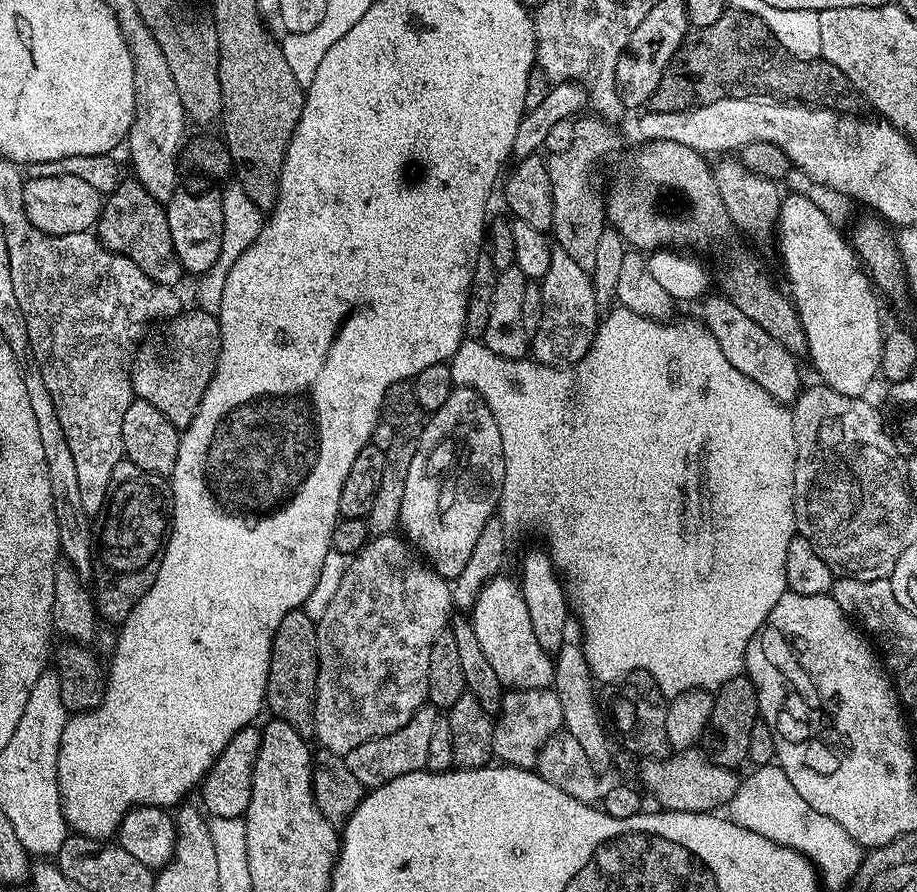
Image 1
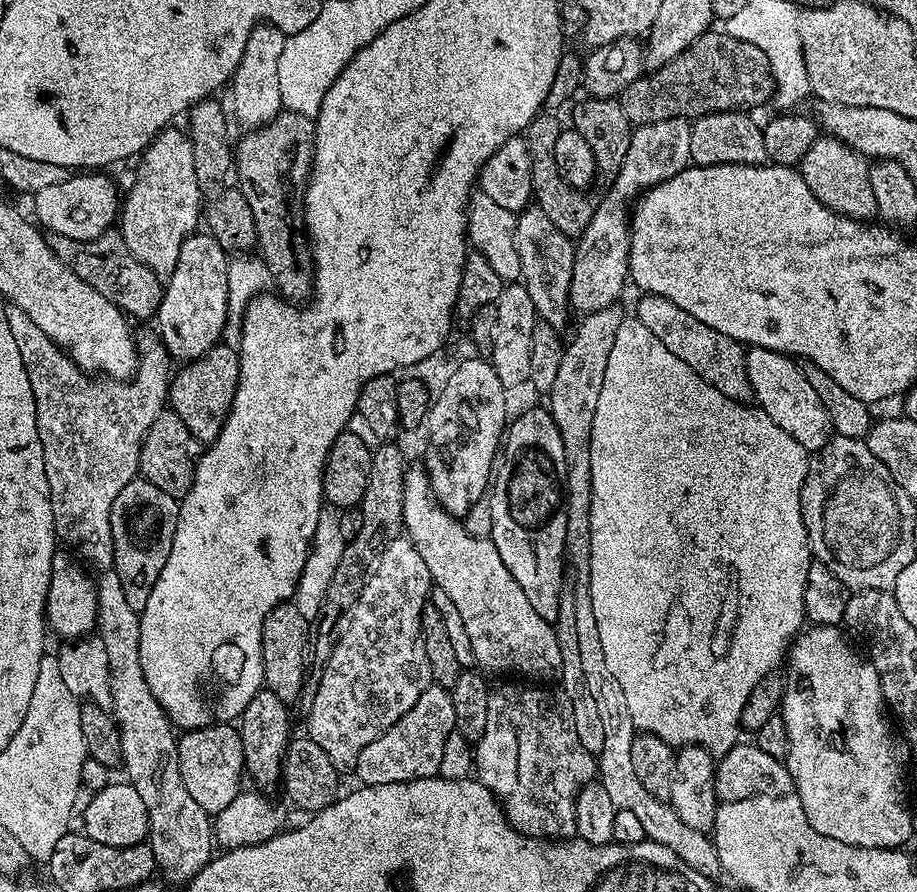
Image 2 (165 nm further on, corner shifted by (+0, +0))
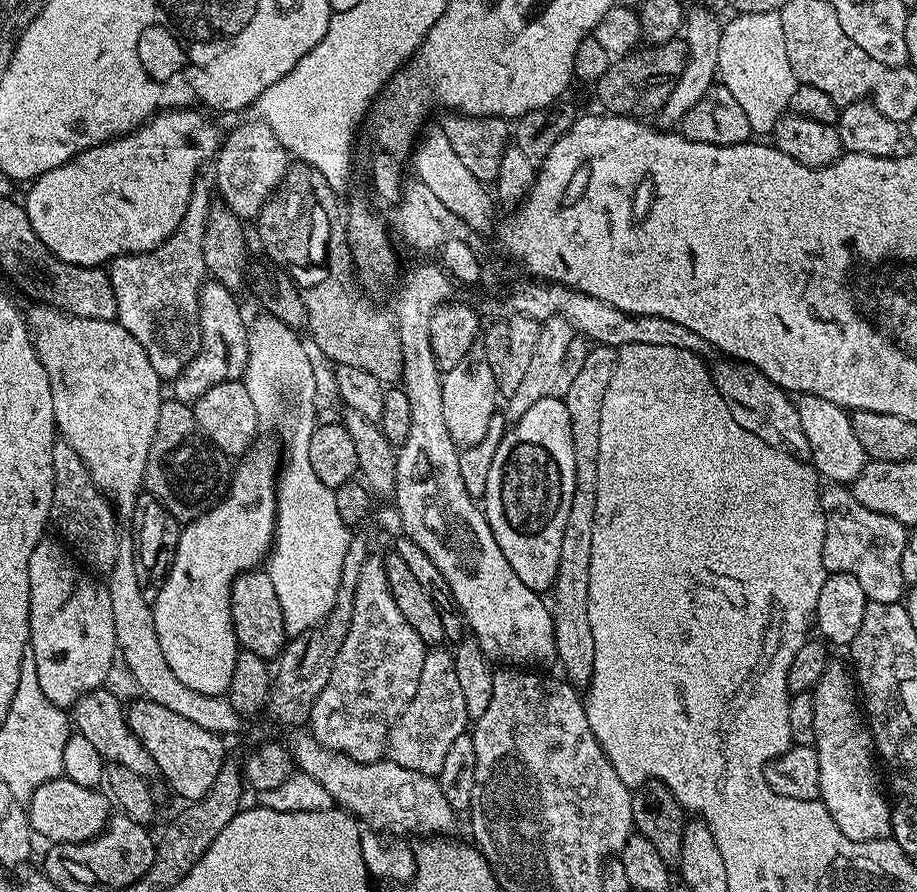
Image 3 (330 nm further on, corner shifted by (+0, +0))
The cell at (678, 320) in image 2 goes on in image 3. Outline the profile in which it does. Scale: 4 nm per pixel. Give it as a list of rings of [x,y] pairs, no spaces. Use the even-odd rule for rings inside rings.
[[[720,358],[716,365],[711,365],[710,371],[718,394],[722,394],[722,402],[726,402],[726,410],[730,410],[734,422],[738,422],[742,430],[750,430],[750,434],[762,438],[766,446],[774,446],[797,458],[808,456],[806,434],[802,431],[798,410],[789,393],[770,382],[770,378],[766,378],[766,374],[759,372],[754,365],[740,360]]]

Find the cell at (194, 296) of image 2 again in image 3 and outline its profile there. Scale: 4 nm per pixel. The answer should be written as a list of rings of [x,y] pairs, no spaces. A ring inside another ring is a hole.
[[[209,279],[200,286],[198,318],[200,319],[200,352],[171,381],[171,395],[184,404],[192,404],[210,386],[239,380],[244,375],[248,361],[248,329],[246,319],[240,313],[237,293],[230,291],[216,280]]]

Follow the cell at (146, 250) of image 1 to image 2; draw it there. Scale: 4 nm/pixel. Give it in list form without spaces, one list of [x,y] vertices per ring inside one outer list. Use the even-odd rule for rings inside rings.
[[[109,230],[93,240],[75,240],[59,236],[56,232],[48,232],[46,239],[50,250],[54,250],[64,265],[74,270],[78,278],[94,286],[94,290],[98,290],[98,294],[105,296],[111,304],[119,306],[120,311],[133,321],[151,321],[155,317],[164,297],[164,284],[161,277],[154,274],[154,270],[139,264],[134,254],[126,250],[126,242],[120,237],[119,231]]]

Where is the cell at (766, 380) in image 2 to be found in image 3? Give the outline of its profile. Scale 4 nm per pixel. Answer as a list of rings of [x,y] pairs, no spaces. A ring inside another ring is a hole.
[[[801,395],[795,401],[802,431],[806,434],[810,463],[825,481],[832,484],[851,485],[863,472],[866,457],[862,445],[854,434],[851,415],[826,398]]]

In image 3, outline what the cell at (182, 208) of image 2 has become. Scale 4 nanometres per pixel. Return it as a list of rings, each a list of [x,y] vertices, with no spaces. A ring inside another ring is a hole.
[[[197,176],[178,230],[174,230],[162,246],[149,252],[116,256],[106,268],[118,302],[116,320],[138,338],[150,358],[150,366],[154,366],[162,378],[175,378],[200,352],[198,298],[200,286],[206,280],[202,242],[206,238],[206,218],[213,202],[213,177]]]

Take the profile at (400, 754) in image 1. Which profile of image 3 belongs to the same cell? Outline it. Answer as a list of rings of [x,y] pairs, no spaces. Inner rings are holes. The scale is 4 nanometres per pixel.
[[[436,646],[425,651],[418,690],[414,690],[414,698],[404,713],[392,723],[386,745],[387,759],[418,774],[434,777],[439,777],[454,738],[465,735],[470,724],[466,702],[458,683],[458,673],[454,670],[454,658],[452,652],[446,649],[444,646]]]

